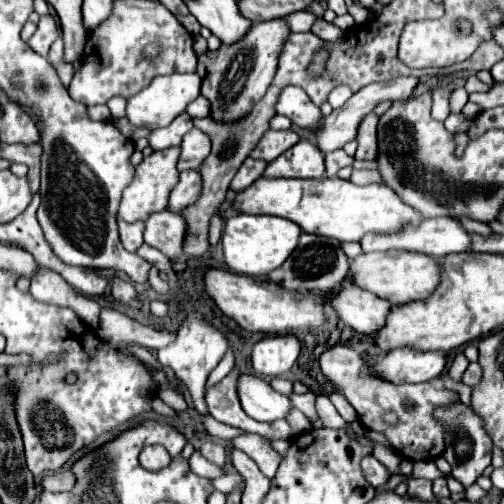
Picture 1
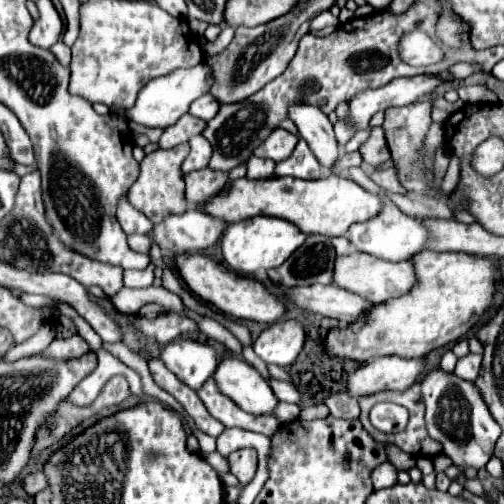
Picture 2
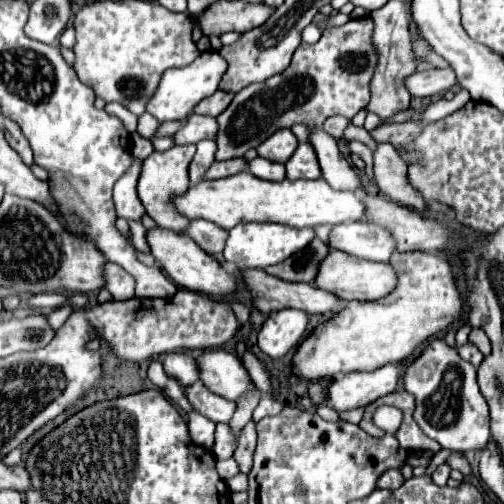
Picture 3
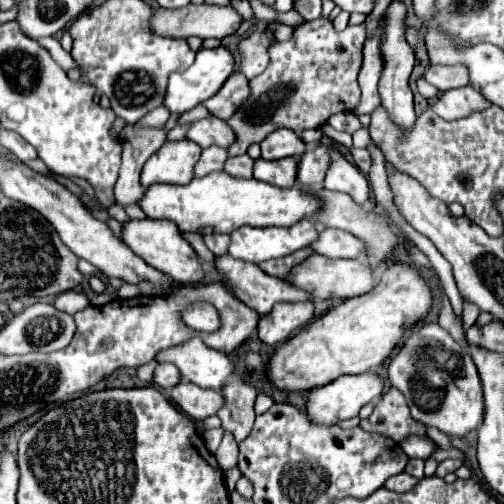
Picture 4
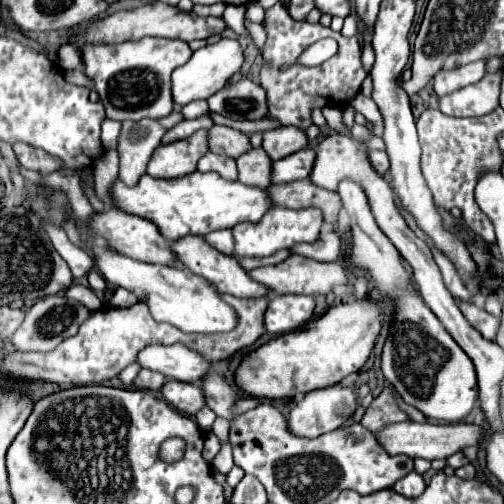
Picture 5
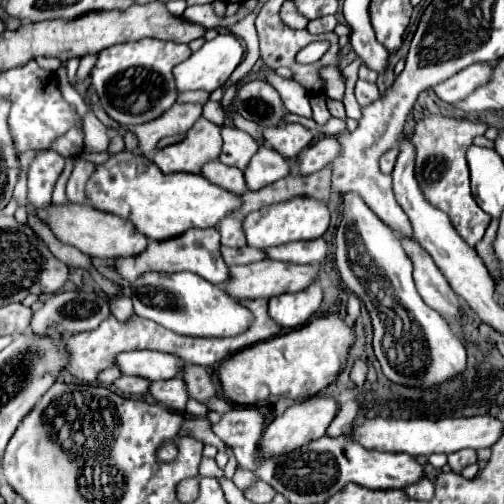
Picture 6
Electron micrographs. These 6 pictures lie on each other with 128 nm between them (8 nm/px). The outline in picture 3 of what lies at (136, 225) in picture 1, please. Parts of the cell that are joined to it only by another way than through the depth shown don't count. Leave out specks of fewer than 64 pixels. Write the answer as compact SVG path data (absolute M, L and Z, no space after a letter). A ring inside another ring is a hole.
M132 156L132 166L126 170L126 174L114 186L116 214L126 220L140 220L144 214L144 206L136 192L140 170L142 170L142 160Z

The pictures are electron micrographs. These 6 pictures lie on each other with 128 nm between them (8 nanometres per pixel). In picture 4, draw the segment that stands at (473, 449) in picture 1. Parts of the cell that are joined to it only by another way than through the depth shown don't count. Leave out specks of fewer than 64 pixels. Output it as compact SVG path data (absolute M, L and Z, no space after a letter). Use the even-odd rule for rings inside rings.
M418 322L410 328L404 344L388 364L388 380L404 394L408 408L418 422L434 426L444 434L464 436L478 428L484 418L478 370L470 354L464 352L464 346L456 344L456 340L436 322Z

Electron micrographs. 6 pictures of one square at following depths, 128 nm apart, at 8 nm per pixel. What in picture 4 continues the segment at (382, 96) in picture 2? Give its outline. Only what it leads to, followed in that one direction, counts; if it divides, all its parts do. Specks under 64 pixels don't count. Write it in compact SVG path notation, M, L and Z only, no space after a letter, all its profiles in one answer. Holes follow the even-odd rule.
M456 64L456 66L430 66L428 72L424 74L424 78L436 86L440 92L446 92L446 90L452 90L452 88L462 88L462 86L468 86L470 84L470 78L468 78L468 68L462 66L462 64Z

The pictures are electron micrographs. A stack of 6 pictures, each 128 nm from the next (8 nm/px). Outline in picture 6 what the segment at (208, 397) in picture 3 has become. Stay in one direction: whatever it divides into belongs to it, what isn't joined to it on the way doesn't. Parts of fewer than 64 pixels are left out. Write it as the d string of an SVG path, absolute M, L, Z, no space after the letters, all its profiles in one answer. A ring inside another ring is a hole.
M170 378L170 380L158 380L158 382L150 382L150 394L156 402L164 404L170 410L176 412L184 412L186 408L186 388L184 382L180 378Z

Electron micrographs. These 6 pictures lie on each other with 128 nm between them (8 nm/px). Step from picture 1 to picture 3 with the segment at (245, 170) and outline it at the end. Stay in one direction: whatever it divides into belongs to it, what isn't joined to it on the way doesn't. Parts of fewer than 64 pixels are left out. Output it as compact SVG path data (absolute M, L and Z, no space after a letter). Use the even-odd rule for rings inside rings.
M260 156L250 162L250 172L252 172L256 178L272 180L272 182L280 182L280 180L286 178L286 168L284 168L284 164L270 162L270 160L264 160L264 158L260 158Z

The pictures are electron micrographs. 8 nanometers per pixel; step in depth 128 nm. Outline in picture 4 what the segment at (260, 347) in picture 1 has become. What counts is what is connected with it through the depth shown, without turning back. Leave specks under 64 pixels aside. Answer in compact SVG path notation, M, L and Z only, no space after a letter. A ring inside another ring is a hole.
M310 300L304 302L278 302L258 322L258 338L270 346L288 340L298 328L308 324L314 316Z

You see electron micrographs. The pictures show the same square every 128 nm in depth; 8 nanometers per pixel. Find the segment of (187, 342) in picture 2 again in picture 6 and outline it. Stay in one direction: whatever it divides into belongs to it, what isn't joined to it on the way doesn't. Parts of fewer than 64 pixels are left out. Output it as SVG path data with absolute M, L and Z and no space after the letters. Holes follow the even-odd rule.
M120 376L118 380L114 380L114 386L118 392L126 394L126 396L144 396L148 394L148 380L138 378L138 376Z

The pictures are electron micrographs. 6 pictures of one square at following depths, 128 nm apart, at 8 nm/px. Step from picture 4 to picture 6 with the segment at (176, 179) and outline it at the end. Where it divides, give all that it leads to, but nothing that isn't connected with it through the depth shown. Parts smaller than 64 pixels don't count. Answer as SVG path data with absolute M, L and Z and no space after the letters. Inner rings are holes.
M198 118L196 124L186 132L186 136L180 142L160 148L154 154L154 164L162 172L200 174L202 166L206 162L218 160L222 152L220 128L222 126L206 118Z

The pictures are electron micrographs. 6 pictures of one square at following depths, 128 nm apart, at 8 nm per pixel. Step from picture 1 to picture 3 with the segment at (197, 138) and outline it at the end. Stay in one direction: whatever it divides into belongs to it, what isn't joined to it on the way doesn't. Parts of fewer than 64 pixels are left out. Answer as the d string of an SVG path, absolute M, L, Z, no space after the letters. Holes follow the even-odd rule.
M202 140L198 142L198 150L194 160L190 162L190 182L196 184L202 180L204 172L212 166L216 156L216 142L214 140Z

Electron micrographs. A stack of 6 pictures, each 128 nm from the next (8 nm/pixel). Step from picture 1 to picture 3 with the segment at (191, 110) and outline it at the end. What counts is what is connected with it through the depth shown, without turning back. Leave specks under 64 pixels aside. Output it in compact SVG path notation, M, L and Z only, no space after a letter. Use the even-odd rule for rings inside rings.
M218 90L218 92L214 92L210 98L204 98L204 100L194 108L194 112L216 118L216 116L220 116L220 112L224 112L224 110L228 108L228 104L232 102L232 98L234 98L232 92Z

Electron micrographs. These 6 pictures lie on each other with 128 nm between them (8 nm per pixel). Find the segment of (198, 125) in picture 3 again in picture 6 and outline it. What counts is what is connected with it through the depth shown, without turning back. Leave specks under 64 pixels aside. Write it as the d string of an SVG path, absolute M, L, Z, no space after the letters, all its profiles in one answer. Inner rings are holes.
M222 126L222 138L224 138L224 148L220 154L220 162L226 166L236 166L240 170L246 170L252 156L260 148L256 140L250 134L238 130L236 126L234 128Z

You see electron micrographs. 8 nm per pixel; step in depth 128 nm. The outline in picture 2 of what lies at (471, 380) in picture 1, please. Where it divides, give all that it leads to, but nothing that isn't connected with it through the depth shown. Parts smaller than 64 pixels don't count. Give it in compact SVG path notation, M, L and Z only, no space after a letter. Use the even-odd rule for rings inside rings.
M466 354L462 358L458 358L456 364L456 376L464 378L464 380L476 380L482 364L482 355L480 354Z

